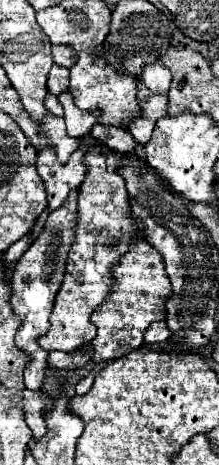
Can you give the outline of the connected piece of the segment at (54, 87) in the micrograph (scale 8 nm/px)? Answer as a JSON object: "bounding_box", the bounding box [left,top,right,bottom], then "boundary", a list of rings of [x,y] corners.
{"bounding_box":[47,65,69,95],"boundary":[[[53,65],[47,77],[47,89],[51,95],[61,95],[69,89],[69,69]]]}

